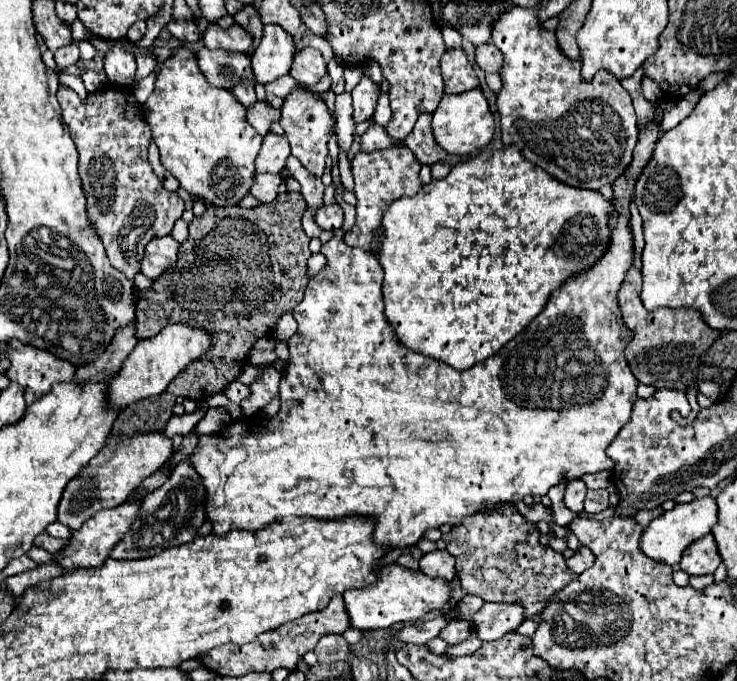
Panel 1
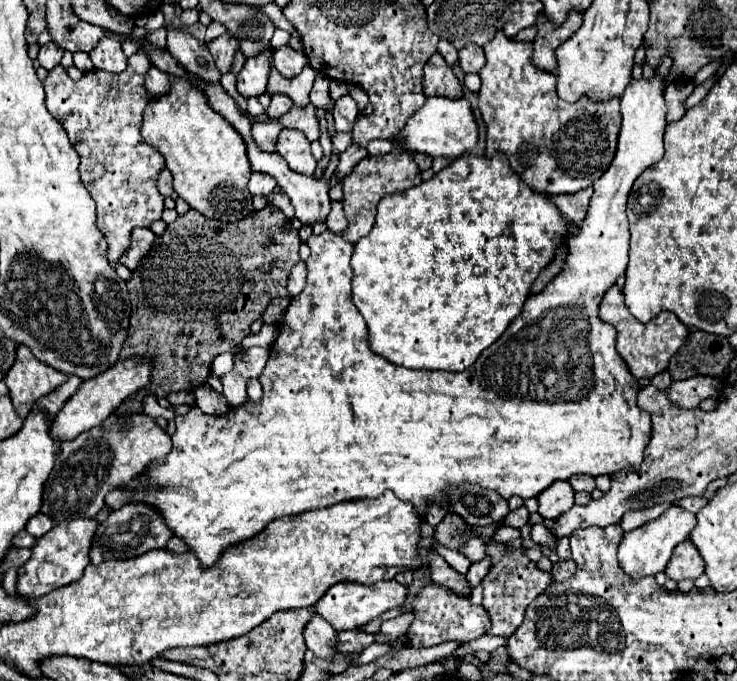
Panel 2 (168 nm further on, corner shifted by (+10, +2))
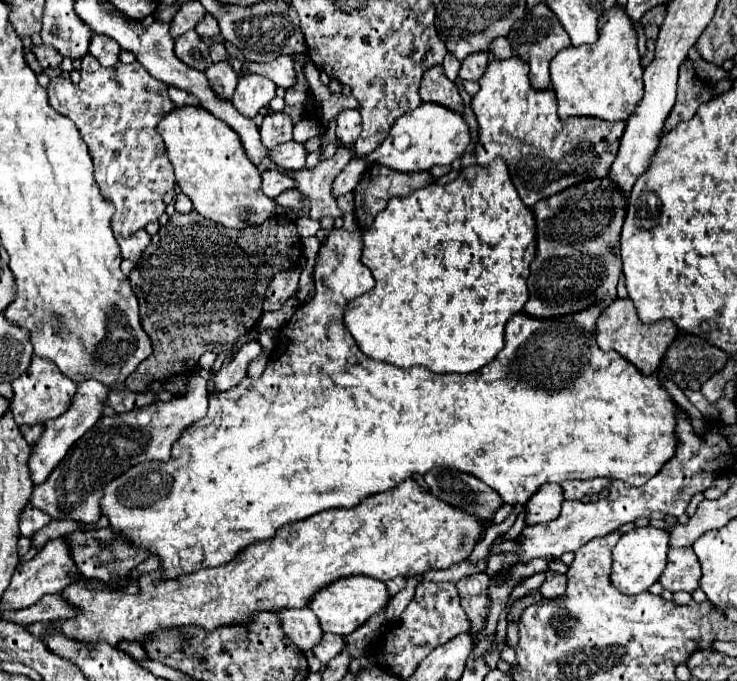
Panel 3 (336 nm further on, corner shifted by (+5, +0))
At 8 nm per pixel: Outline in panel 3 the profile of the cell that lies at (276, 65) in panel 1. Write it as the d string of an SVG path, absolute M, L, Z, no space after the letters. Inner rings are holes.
M245 74L239 78L231 102L241 114L255 118L255 114L273 100L275 88L277 86L273 86L269 78L261 78L257 74Z

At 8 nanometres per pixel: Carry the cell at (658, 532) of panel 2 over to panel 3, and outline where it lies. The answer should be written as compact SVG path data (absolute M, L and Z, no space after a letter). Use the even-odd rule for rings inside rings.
M655 526L633 528L631 532L623 534L617 546L613 548L613 570L611 582L623 594L639 594L653 586L667 564L667 550L669 550L669 532Z

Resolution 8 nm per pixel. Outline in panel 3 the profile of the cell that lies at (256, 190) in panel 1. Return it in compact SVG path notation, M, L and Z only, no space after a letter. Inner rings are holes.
M267 170L267 172L261 174L261 178L263 178L261 190L263 190L263 194L269 196L269 198L277 198L283 190L295 188L293 180L291 180L287 174L281 174L281 172L277 172L277 170Z

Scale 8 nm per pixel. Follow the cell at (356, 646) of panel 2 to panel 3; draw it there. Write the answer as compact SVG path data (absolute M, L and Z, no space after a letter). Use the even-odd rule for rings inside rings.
M325 634L321 644L317 644L313 648L313 652L323 664L327 664L329 660L337 658L337 654L341 654L341 650L345 650L345 646L347 646L347 642L345 642L343 636L339 636L339 634Z

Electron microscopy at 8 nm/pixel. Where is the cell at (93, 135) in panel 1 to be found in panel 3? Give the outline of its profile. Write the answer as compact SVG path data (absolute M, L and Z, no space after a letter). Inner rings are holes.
M87 54L81 58L81 82L73 84L63 76L51 78L47 94L49 104L75 122L89 146L101 194L115 206L111 220L113 234L127 238L149 222L155 222L165 212L165 192L175 188L173 166L165 154L161 136L155 132L159 120L175 108L167 96L167 86L149 76L137 60L105 68Z

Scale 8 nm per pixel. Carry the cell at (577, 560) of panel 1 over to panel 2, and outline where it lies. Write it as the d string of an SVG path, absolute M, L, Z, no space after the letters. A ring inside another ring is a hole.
M568 560L568 562L556 562L554 564L554 568L552 568L552 578L554 578L554 582L564 582L564 580L568 580L572 574L576 572L576 564L572 564L572 560Z

